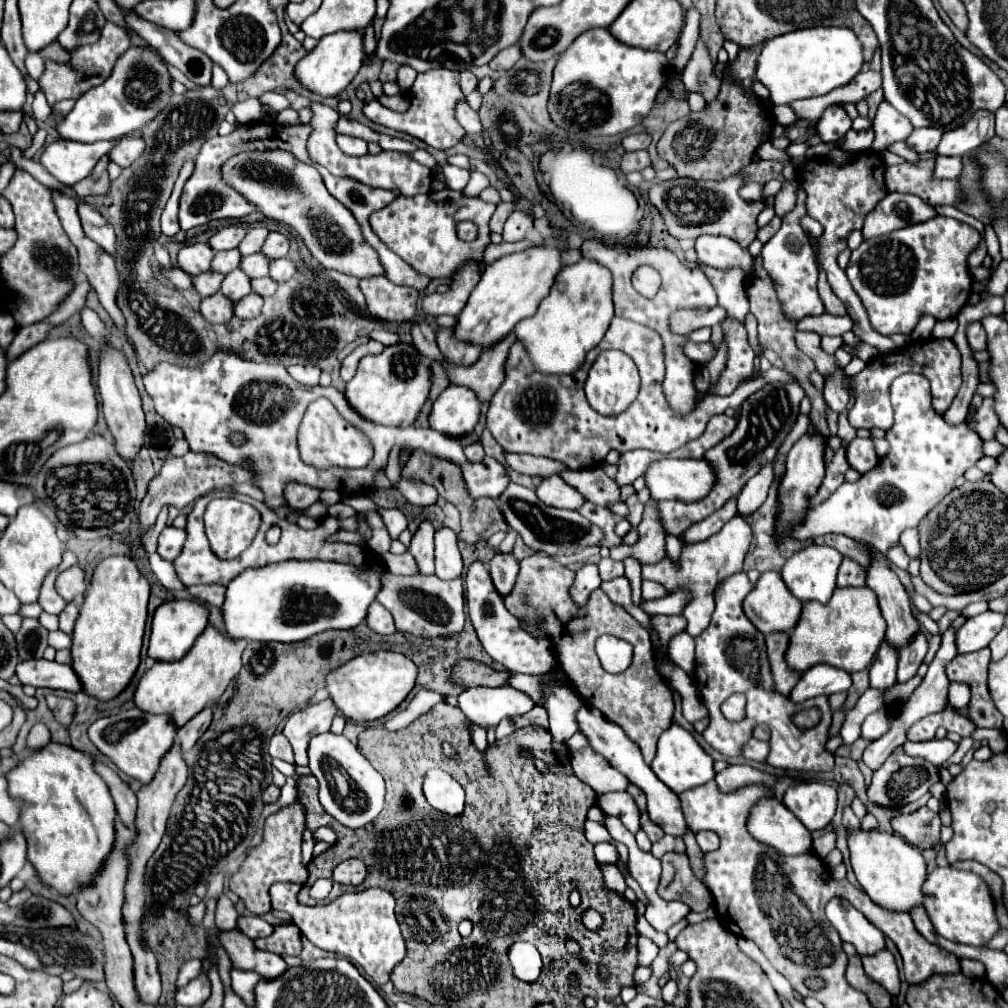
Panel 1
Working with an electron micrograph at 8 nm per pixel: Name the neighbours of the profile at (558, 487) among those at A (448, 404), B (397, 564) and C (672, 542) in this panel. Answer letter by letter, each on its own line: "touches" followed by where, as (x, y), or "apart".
A: apart
B: apart
C: apart

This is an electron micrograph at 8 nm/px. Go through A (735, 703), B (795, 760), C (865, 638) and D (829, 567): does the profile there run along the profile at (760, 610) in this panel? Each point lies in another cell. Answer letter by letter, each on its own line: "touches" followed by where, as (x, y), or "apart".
A: apart
B: touches (747, 617)
C: touches (798, 618)
D: touches (789, 589)

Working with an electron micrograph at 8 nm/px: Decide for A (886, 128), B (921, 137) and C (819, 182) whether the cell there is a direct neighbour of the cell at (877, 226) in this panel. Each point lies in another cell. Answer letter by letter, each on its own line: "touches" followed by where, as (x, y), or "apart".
A: apart
B: apart
C: touches (873, 208)

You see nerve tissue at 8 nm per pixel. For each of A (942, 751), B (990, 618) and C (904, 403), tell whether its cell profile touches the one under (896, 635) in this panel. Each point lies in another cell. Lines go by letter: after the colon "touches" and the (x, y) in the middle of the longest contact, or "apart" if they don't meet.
A: apart
B: apart
C: touches (873, 546)

